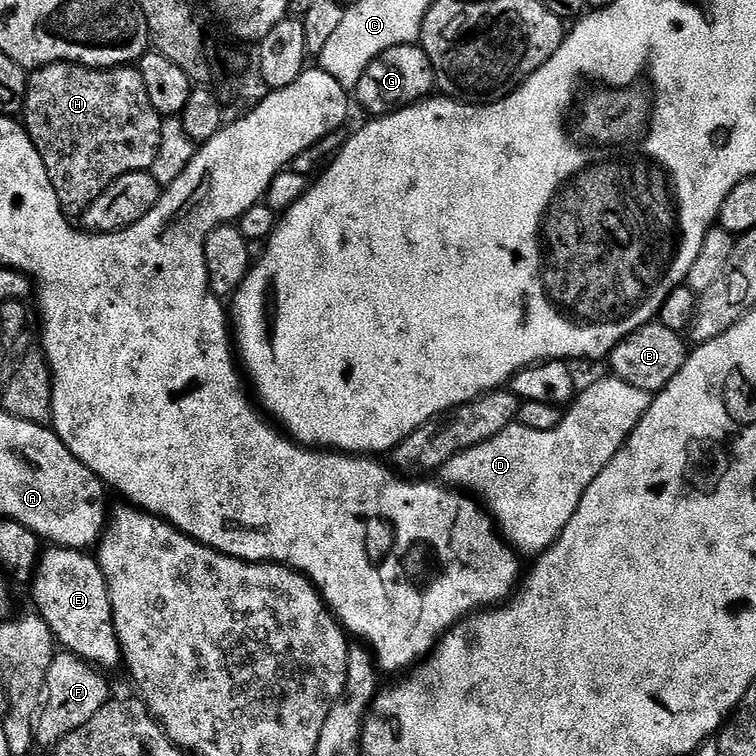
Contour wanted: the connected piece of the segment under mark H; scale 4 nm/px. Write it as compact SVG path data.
M45 64L28 77L28 99L22 109L22 123L30 134L42 162L50 174L50 182L60 199L60 207L69 213L83 213L110 182L122 174L146 172L154 166L162 142L164 120L150 106L146 82L142 82L139 67L85 68L82 64Z

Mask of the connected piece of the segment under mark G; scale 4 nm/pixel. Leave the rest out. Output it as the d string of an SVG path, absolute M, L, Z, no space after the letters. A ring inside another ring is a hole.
M419 43L403 44L386 50L358 78L358 86L354 90L354 100L361 104L369 113L369 117L389 116L399 108L409 108L429 99L436 88L436 75L430 58L424 53Z

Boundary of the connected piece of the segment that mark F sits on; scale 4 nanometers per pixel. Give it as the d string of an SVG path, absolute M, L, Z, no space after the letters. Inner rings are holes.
M63 650L57 651L48 671L46 695L36 721L36 743L41 749L51 749L59 744L62 738L66 738L66 734L78 730L78 726L90 722L90 718L102 710L102 706L110 699L108 680L104 676L107 675L101 669L80 656Z

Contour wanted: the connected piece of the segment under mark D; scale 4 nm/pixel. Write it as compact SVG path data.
M615 378L596 380L577 395L574 403L564 412L564 421L554 430L530 430L519 422L506 426L502 434L494 434L490 442L470 446L438 469L443 483L467 490L473 497L486 502L486 507L501 536L516 549L521 557L535 558L545 552L566 530L570 518L578 510L578 502L590 490L590 482L606 470L606 466L628 441L628 435L642 422L652 405L653 397L646 390Z

